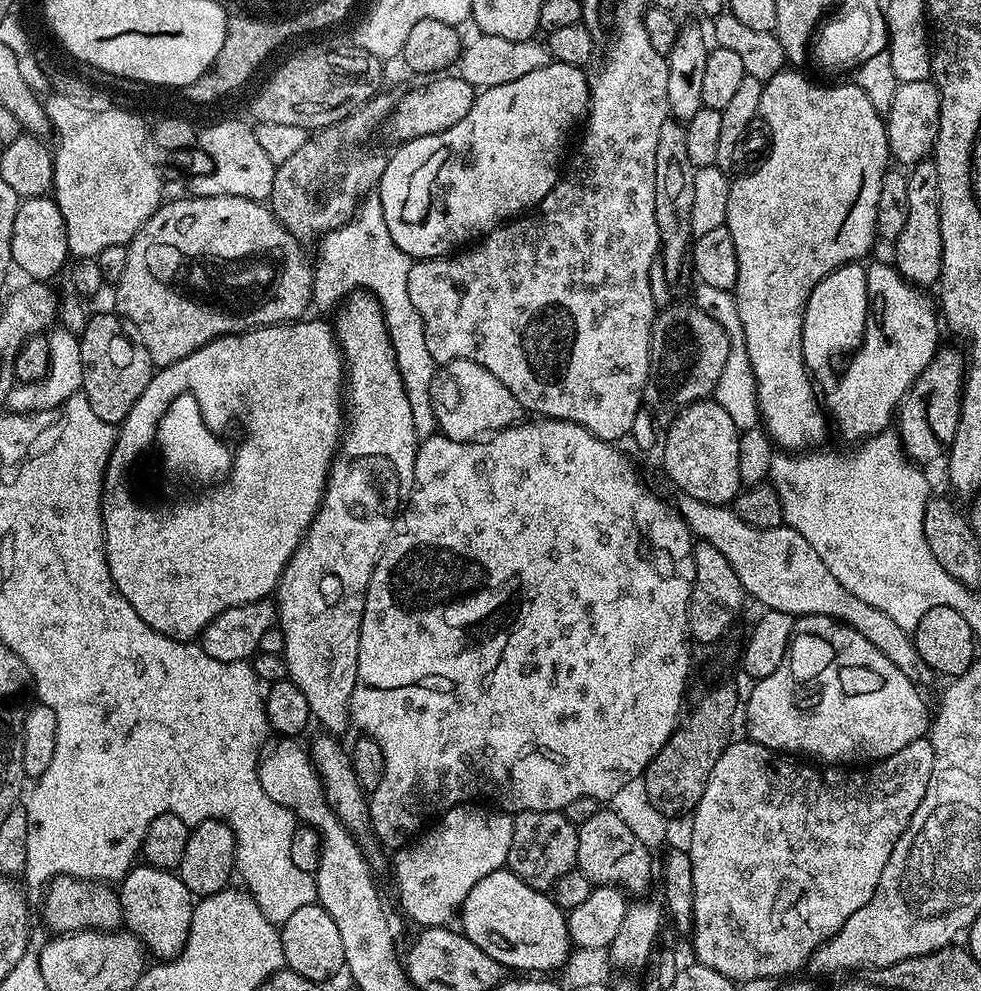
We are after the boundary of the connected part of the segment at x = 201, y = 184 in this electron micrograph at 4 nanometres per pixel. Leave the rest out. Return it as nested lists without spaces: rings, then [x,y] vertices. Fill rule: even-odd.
[[[225,119],[221,120],[220,123],[209,123],[204,127],[208,128],[199,129],[198,144],[200,142],[201,150],[208,155],[208,160],[212,163],[212,169],[209,172],[202,173],[201,176],[194,177],[192,181],[188,180],[186,184],[187,191],[193,196],[237,196],[238,198],[246,198],[257,202],[267,201],[272,195],[276,165],[270,162],[270,158],[266,158],[266,154],[258,146],[253,129],[247,123]]]

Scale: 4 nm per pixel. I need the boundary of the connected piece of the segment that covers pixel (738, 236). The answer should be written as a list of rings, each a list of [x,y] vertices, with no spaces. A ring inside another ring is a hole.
[[[779,70],[764,81],[762,98],[760,99],[759,119],[768,123],[772,131],[772,149],[768,157],[757,166],[753,172],[740,176],[737,180],[731,181],[729,190],[728,217],[726,226],[730,230],[730,236],[734,238],[734,250],[738,254],[738,278],[734,295],[738,312],[742,318],[746,348],[750,354],[750,366],[754,370],[756,379],[756,397],[760,403],[760,414],[763,427],[769,436],[772,437],[773,445],[782,447],[784,450],[812,450],[824,440],[830,424],[826,419],[826,412],[820,409],[820,400],[816,397],[816,388],[808,377],[810,368],[804,363],[803,358],[803,316],[807,308],[807,302],[811,291],[836,268],[844,264],[855,264],[863,261],[863,256],[872,248],[872,243],[877,243],[876,219],[878,218],[878,198],[882,190],[882,178],[885,172],[889,171],[890,153],[888,150],[888,129],[885,117],[872,105],[870,98],[855,82],[849,84],[836,84],[833,88],[823,88],[820,84],[811,84],[800,72],[785,72]]]

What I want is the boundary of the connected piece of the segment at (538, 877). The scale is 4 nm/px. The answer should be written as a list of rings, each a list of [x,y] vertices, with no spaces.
[[[530,810],[512,816],[512,841],[506,868],[526,882],[526,886],[542,893],[555,889],[558,878],[576,868],[577,858],[578,828],[567,820],[563,811]]]

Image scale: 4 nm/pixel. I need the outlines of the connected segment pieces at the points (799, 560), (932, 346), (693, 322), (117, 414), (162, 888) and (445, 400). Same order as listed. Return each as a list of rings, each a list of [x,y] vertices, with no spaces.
[[[681,495],[678,507],[693,537],[699,538],[703,543],[713,544],[722,550],[732,566],[734,572],[742,582],[745,593],[752,596],[758,603],[764,604],[765,609],[774,612],[788,612],[794,618],[801,616],[831,616],[849,628],[858,630],[898,670],[919,681],[919,676],[926,672],[923,658],[918,654],[915,639],[890,614],[878,610],[878,606],[870,606],[850,594],[830,574],[826,562],[818,558],[818,550],[798,534],[798,530],[787,526],[779,528],[755,528],[738,518],[738,514],[731,507],[723,504],[707,504],[693,496]]]
[[[891,263],[888,264],[868,264],[867,265],[867,285],[868,285],[868,297],[867,297],[867,320],[864,326],[863,340],[859,344],[859,347],[851,353],[848,365],[844,368],[844,373],[840,376],[840,381],[836,384],[836,389],[832,392],[832,412],[830,408],[830,416],[834,421],[834,428],[841,432],[848,440],[856,440],[855,442],[863,442],[868,439],[869,436],[876,435],[877,432],[885,431],[889,427],[888,424],[893,423],[894,413],[897,411],[898,405],[903,401],[904,397],[907,396],[909,390],[912,388],[913,384],[924,370],[926,366],[934,357],[938,349],[941,347],[942,341],[940,341],[940,324],[942,328],[942,320],[938,315],[937,305],[927,296],[927,291],[921,290],[917,285],[908,283],[907,280],[901,276],[900,272]]]
[[[695,303],[676,304],[659,313],[654,325],[654,384],[676,406],[687,406],[715,393],[726,354],[730,354],[726,330]]]
[[[109,312],[89,315],[84,332],[78,336],[82,356],[82,394],[90,402],[90,410],[94,410],[102,422],[119,426],[130,414],[134,402],[142,398],[146,386],[152,383],[154,365],[139,342],[131,335],[123,336],[126,328],[121,317]]]
[[[136,866],[119,881],[118,891],[122,920],[132,935],[140,937],[140,943],[160,962],[174,960],[184,949],[194,907],[192,892],[181,882],[179,875],[167,868]]]
[[[451,360],[448,372],[432,379],[430,398],[439,431],[452,440],[475,440],[485,434],[510,428],[521,419],[522,406],[490,370],[478,366],[472,360]]]

